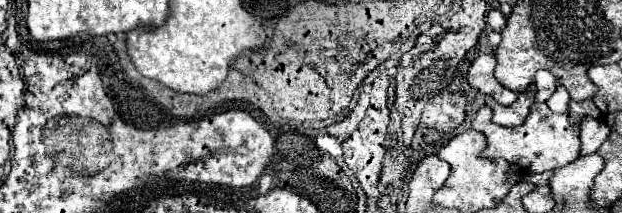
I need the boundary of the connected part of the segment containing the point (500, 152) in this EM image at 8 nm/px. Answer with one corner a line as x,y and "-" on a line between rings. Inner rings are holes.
533,103
527,121
521,127
499,127
491,121
491,109
485,105
477,111
473,119
473,129
481,131
487,137
487,149
481,153
487,159
505,159
519,165
525,173
543,173
549,169
563,167
579,157
579,129
571,127
569,117
553,113
547,103

